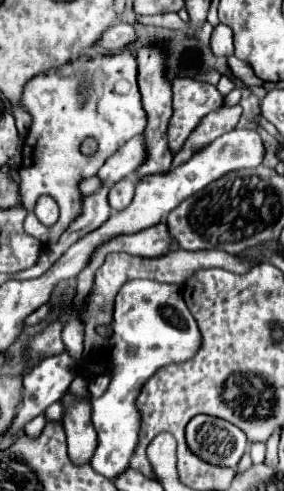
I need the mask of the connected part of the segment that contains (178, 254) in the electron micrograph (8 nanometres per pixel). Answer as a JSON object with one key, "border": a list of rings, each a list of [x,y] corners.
{"border":[[[209,249],[209,251],[173,251],[173,253],[165,253],[161,257],[133,257],[129,253],[109,253],[103,261],[103,265],[97,269],[95,273],[95,287],[89,295],[89,301],[85,303],[85,311],[83,321],[85,321],[85,355],[89,355],[93,349],[101,349],[107,347],[109,343],[105,343],[105,339],[101,339],[95,333],[97,325],[107,325],[111,323],[111,311],[113,311],[113,299],[117,295],[117,291],[121,289],[121,285],[129,279],[153,279],[159,283],[177,283],[183,285],[185,279],[189,279],[195,271],[199,269],[209,269],[209,267],[219,267],[237,275],[245,275],[253,269],[253,259],[241,259],[239,255],[229,255],[225,251],[217,251],[217,249]]]}

